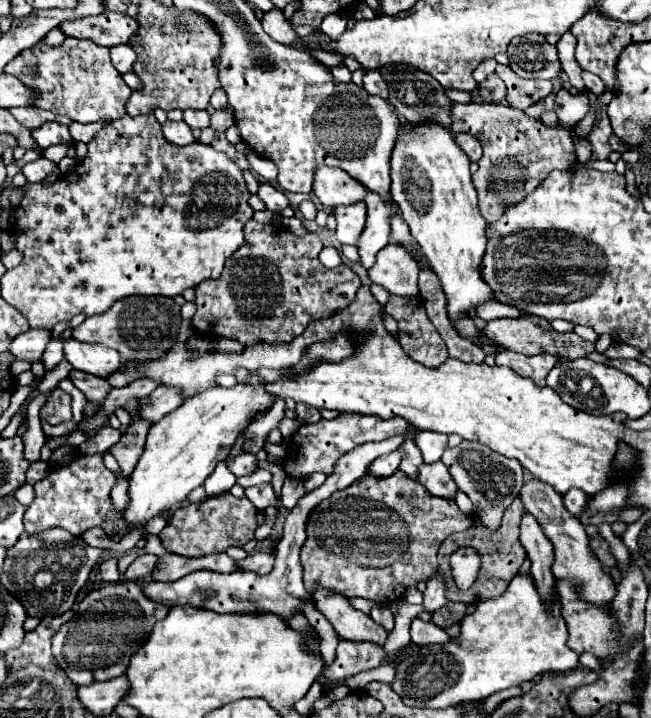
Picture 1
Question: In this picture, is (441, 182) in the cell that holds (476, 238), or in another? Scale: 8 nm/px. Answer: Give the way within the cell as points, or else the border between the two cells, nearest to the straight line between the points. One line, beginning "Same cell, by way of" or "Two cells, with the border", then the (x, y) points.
Same cell, by way of (444, 210)

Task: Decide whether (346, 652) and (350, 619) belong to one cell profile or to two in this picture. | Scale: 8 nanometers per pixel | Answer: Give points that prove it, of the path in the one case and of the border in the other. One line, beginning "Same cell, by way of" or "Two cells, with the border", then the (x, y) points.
Two cells, with the border (341, 639), (350, 642), (373, 642), (374, 644), (382, 645)

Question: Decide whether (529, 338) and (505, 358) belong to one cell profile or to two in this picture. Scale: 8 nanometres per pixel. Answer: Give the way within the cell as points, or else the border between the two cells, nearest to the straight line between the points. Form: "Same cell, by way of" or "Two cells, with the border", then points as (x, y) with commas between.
Two cells, with the border (503, 349), (511, 350), (518, 354), (525, 354), (526, 356), (548, 353), (559, 357), (559, 359)

